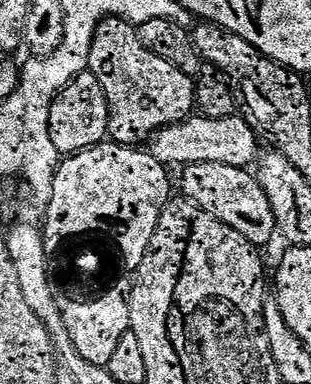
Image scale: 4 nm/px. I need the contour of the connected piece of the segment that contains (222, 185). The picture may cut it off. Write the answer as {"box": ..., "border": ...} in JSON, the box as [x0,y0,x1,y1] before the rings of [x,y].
{"box":[178,162,277,248],"border":[[[194,162],[185,165],[183,170],[184,175],[181,176],[180,182],[178,178],[178,190],[188,201],[222,220],[222,224],[237,230],[257,248],[264,248],[271,240],[272,234],[274,238],[277,233],[274,208],[270,208],[270,200],[266,200],[266,192],[262,192],[255,173],[249,172],[243,166],[217,162]]]}

